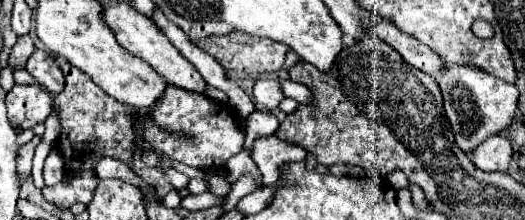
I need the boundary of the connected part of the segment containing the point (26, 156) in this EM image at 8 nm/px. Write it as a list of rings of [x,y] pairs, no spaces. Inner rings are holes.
[[[34,137],[30,143],[26,143],[26,145],[22,145],[20,149],[18,149],[18,155],[16,155],[16,171],[18,171],[18,177],[24,181],[24,179],[28,179],[28,175],[30,175],[30,169],[32,169],[32,157],[34,157],[34,149],[36,149],[36,145],[38,145],[38,137]]]

